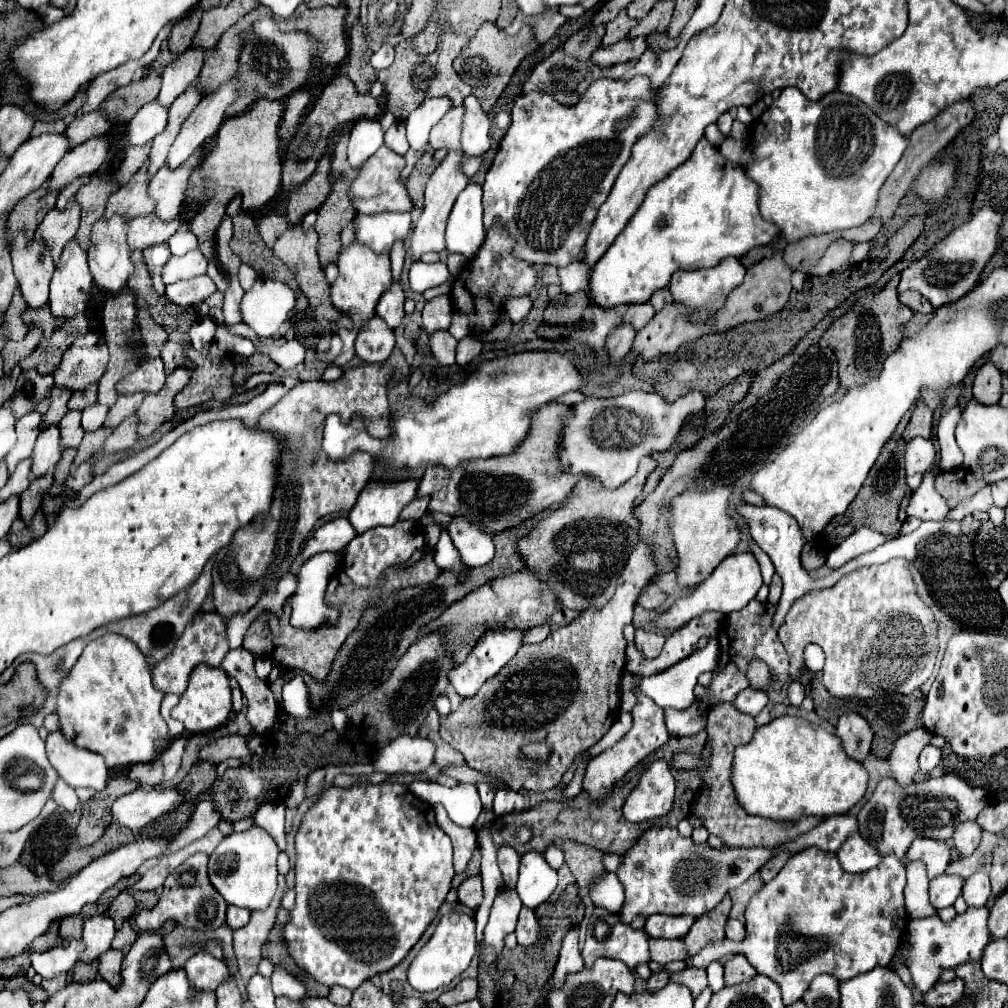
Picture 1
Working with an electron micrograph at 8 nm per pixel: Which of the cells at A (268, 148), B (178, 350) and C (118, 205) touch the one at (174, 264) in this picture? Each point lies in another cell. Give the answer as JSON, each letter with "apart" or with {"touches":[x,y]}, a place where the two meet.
{"A":{"touches":[203,254]},"B":"apart","C":"apart"}

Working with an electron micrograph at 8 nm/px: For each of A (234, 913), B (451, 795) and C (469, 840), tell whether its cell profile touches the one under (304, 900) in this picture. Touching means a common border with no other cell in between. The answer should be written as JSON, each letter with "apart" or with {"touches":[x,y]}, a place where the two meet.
{"A":"apart","B":{"touches":[419,797]},"C":{"touches":[447,836]}}

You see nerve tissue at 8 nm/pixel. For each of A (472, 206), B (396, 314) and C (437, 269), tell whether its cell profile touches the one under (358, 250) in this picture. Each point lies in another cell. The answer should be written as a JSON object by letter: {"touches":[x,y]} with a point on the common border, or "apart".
{"A":"apart","B":{"touches":[381,296]},"C":"apart"}

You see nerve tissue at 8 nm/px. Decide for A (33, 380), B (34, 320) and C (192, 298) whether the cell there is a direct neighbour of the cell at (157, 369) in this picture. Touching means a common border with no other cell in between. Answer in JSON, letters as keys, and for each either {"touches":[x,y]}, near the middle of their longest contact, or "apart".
{"A":"apart","B":"apart","C":"apart"}

